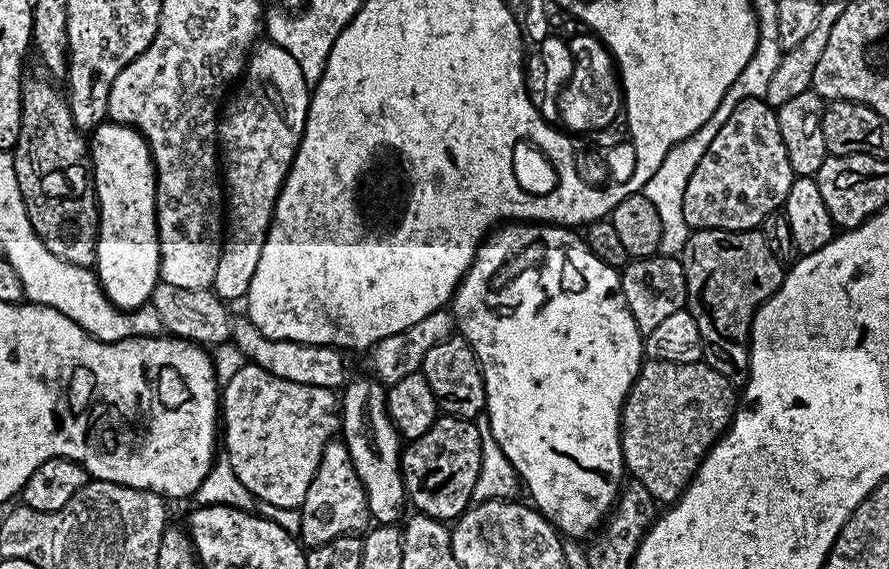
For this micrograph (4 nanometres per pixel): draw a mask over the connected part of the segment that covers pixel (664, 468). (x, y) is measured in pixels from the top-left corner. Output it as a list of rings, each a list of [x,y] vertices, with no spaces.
[[[645,359],[620,411],[620,445],[624,466],[631,479],[642,482],[642,486],[646,486],[646,490],[650,490],[650,494],[661,505],[675,504],[700,469],[705,454],[728,431],[737,403],[737,389],[725,376],[718,374],[718,370],[706,363],[675,364]]]

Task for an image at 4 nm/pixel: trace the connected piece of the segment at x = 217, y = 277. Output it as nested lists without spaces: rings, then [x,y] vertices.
[[[260,42],[253,47],[244,66],[242,79],[235,88],[231,93],[232,101],[230,96],[218,120],[218,152],[222,157],[222,184],[226,189],[226,235],[210,283],[211,291],[225,302],[243,301],[250,290],[250,278],[254,278],[254,270],[258,270],[258,258],[262,258],[262,246],[266,242],[268,228],[272,225],[276,199],[304,133],[310,99],[310,85],[303,77],[302,67],[282,46],[271,42]]]

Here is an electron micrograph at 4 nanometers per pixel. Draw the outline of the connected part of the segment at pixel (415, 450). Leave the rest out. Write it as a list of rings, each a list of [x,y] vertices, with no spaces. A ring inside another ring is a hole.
[[[437,415],[436,421],[422,434],[422,438],[411,441],[403,449],[400,458],[400,473],[404,475],[404,491],[417,513],[433,516],[436,520],[455,521],[464,515],[473,503],[472,491],[474,482],[478,482],[478,470],[482,462],[482,446],[480,445],[480,428],[471,420],[459,420],[456,416]]]

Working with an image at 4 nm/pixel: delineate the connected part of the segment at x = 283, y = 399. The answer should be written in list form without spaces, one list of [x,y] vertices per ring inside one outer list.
[[[245,362],[242,370],[234,374],[234,378],[226,381],[222,388],[222,448],[228,451],[226,462],[232,467],[232,473],[238,478],[238,482],[243,486],[245,493],[250,497],[257,496],[264,504],[269,504],[272,508],[292,508],[299,509],[306,498],[306,490],[310,490],[310,482],[316,476],[322,462],[322,454],[326,447],[337,435],[338,429],[342,424],[342,416],[338,411],[338,396],[333,389],[323,388],[322,386],[306,386],[302,382],[286,382],[282,378],[270,375],[266,370],[262,370],[257,364]]]

